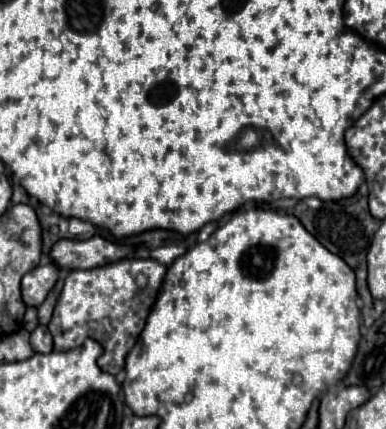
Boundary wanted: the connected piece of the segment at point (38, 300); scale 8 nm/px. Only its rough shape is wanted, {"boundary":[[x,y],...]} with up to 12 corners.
{"boundary":[[54,264],[22,278],[22,300],[40,306],[58,278]]}

